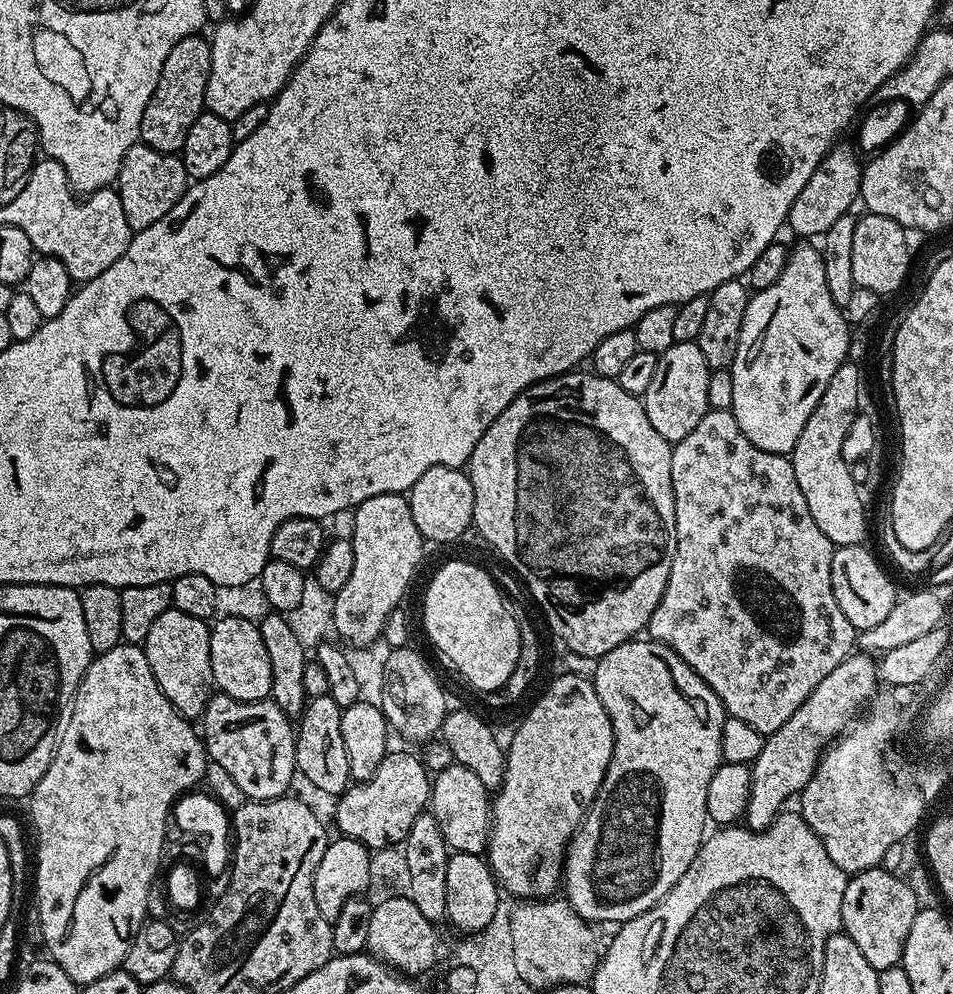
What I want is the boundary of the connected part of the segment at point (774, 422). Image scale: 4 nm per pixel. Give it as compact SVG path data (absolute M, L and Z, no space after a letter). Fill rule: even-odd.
M800 242L788 254L788 261L778 274L774 286L755 293L746 306L746 318L742 318L742 338L738 338L738 354L732 363L734 378L734 402L730 411L742 426L742 434L758 446L758 450L773 452L779 456L788 456L806 426L806 418L814 414L822 390L830 386L830 378L838 366L845 363L848 355L850 325L844 319L844 313L830 298L830 289L826 286L826 266L824 254L819 247L811 248L811 243Z

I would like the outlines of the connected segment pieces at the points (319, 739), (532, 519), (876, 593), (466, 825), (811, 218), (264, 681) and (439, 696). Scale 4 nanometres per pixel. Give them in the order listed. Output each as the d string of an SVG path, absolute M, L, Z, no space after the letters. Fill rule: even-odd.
M313 696L298 717L296 733L296 771L305 776L320 792L339 797L350 786L350 762L346 758L346 742L342 742L342 718L338 702L332 696Z
M573 370L565 372L562 376L551 376L548 380L540 380L537 384L531 384L525 392L519 392L510 402L510 406L506 406L506 410L502 410L502 414L498 414L498 418L494 418L494 422L488 427L486 434L482 434L478 446L474 446L474 454L466 465L466 471L468 477L472 479L472 485L474 486L474 514L472 515L472 522L475 531L480 531L481 538L486 543L492 544L493 550L524 579L524 584L528 587L529 594L540 603L540 608L544 611L544 616L548 619L548 624L552 627L553 634L565 644L565 649L569 653L593 656L595 658L605 656L610 650L614 650L614 646L622 646L627 640L639 637L647 629L658 602L662 602L662 594L666 590L666 582L670 582L670 566L674 566L674 550L676 549L674 490L672 489L672 479L670 478L671 457L672 444L666 438L662 438L662 434L658 434L658 430L654 430L654 425L651 424L650 418L646 418L643 399L634 394L626 394L626 390L622 390L622 386L617 384L615 380L607 380L588 370Z
M863 543L846 544L837 547L832 553L832 589L838 606L842 606L842 614L850 618L857 628L878 626L882 618L886 618L889 608L896 605L898 591L891 584L892 580L884 573L882 565L876 561L876 556Z
M454 763L446 766L446 770L435 773L430 811L452 852L481 854L487 849L492 822L492 800L489 788L484 785L482 778L478 778L478 774L474 774L474 770Z
M843 142L833 144L829 152L822 158L822 162L818 162L818 170L814 170L814 174L810 174L810 178L806 178L806 186L802 186L802 194L798 194L798 198L794 198L794 206L790 206L786 224L789 229L792 227L800 238L823 237L824 232L830 230L830 226L834 226L834 222L838 222L838 218L847 216L853 211L852 203L857 203L860 194L862 160L859 160L861 157L858 155L857 149L853 145L852 148Z
M222 616L210 628L210 666L214 670L215 687L235 700L269 699L272 694L270 654L266 654L259 623L244 616Z
M412 646L393 648L387 653L389 656L384 660L384 685L380 688L378 703L384 712L384 717L388 720L389 729L395 735L397 732L402 739L409 740L410 743L420 746L433 739L439 733L445 718L448 717L450 703L448 704L448 696L444 693L443 686L436 681L436 676L432 673L431 666L424 661L423 654L415 652L414 648Z

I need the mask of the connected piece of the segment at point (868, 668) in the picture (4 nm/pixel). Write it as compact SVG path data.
M853 654L834 666L818 686L790 714L790 722L782 722L778 730L767 733L762 754L750 766L752 789L746 813L747 827L753 832L771 828L780 815L788 796L795 797L810 782L822 753L861 715L860 707L878 692L878 664L871 655Z

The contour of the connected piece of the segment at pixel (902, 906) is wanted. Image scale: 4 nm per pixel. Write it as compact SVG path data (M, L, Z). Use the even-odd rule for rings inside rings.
M877 866L855 873L848 881L846 894L842 894L840 911L842 931L854 938L858 950L862 950L866 962L870 962L876 972L903 961L910 926L914 926L916 913L922 907L907 879L900 877L899 880L894 873L887 872L886 869L887 867Z

